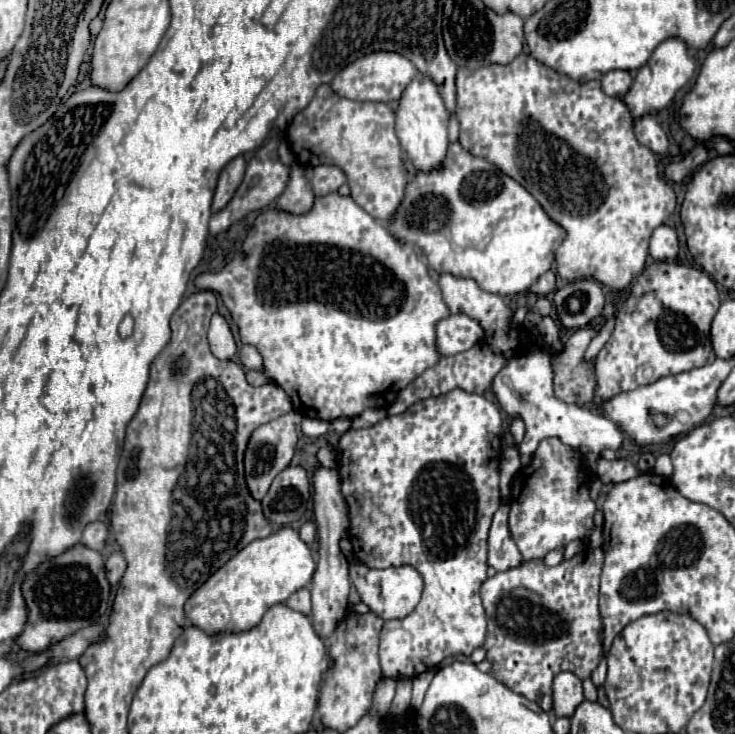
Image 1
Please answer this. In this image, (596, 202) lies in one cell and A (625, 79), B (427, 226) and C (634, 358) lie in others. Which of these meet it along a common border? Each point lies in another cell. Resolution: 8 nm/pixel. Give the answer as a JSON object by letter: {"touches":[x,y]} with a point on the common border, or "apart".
{"A":{"touches":[608,94]},"B":{"touches":[526,190]},"C":{"touches":[638,275]}}

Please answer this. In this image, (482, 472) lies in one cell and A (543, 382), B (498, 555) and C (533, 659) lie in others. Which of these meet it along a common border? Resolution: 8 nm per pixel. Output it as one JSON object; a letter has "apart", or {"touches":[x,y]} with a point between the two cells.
{"A":{"touches":[500,406]},"B":{"touches":[488,533]},"C":{"touches":[484,612]}}

